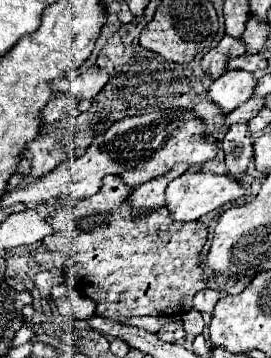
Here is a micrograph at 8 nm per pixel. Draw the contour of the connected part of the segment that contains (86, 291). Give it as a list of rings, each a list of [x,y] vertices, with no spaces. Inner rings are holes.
[[[106,176],[104,184],[100,188],[98,194],[72,202],[64,208],[58,208],[52,218],[48,220],[48,224],[54,228],[52,236],[44,238],[44,244],[48,250],[52,252],[70,252],[70,248],[80,248],[76,250],[78,254],[70,252],[70,262],[82,260],[82,258],[74,258],[80,256],[84,252],[92,250],[92,262],[78,262],[76,268],[82,282],[78,282],[76,278],[76,290],[88,298],[92,298],[98,304],[96,314],[104,316],[104,318],[112,318],[112,320],[128,320],[134,316],[172,316],[172,314],[186,314],[188,310],[192,310],[192,298],[196,296],[196,292],[208,288],[214,280],[214,288],[226,288],[230,294],[240,294],[250,282],[252,276],[222,276],[222,274],[210,274],[204,276],[204,268],[200,266],[200,252],[206,244],[206,236],[208,230],[202,222],[176,222],[170,220],[170,214],[166,212],[166,208],[156,208],[150,210],[150,214],[144,216],[136,216],[132,206],[126,204],[124,198],[130,196],[130,188],[126,184],[122,184],[120,176]]]

